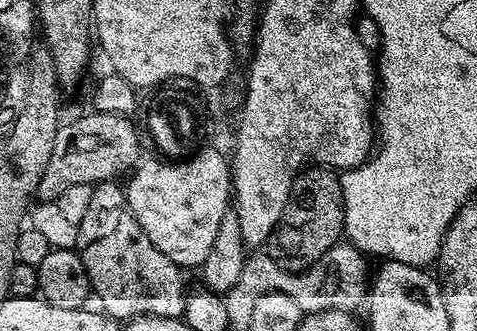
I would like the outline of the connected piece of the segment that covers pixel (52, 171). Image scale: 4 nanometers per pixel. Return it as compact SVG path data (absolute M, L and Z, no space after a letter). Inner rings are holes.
M94 110L88 113L88 116L79 116L68 124L67 121L60 123L57 138L53 142L53 154L49 157L49 166L45 166L45 174L41 174L37 193L40 201L58 201L59 196L69 190L69 186L94 186L110 181L118 177L115 176L118 172L126 173L136 163L139 132L135 129L134 119L117 114L101 114Z

